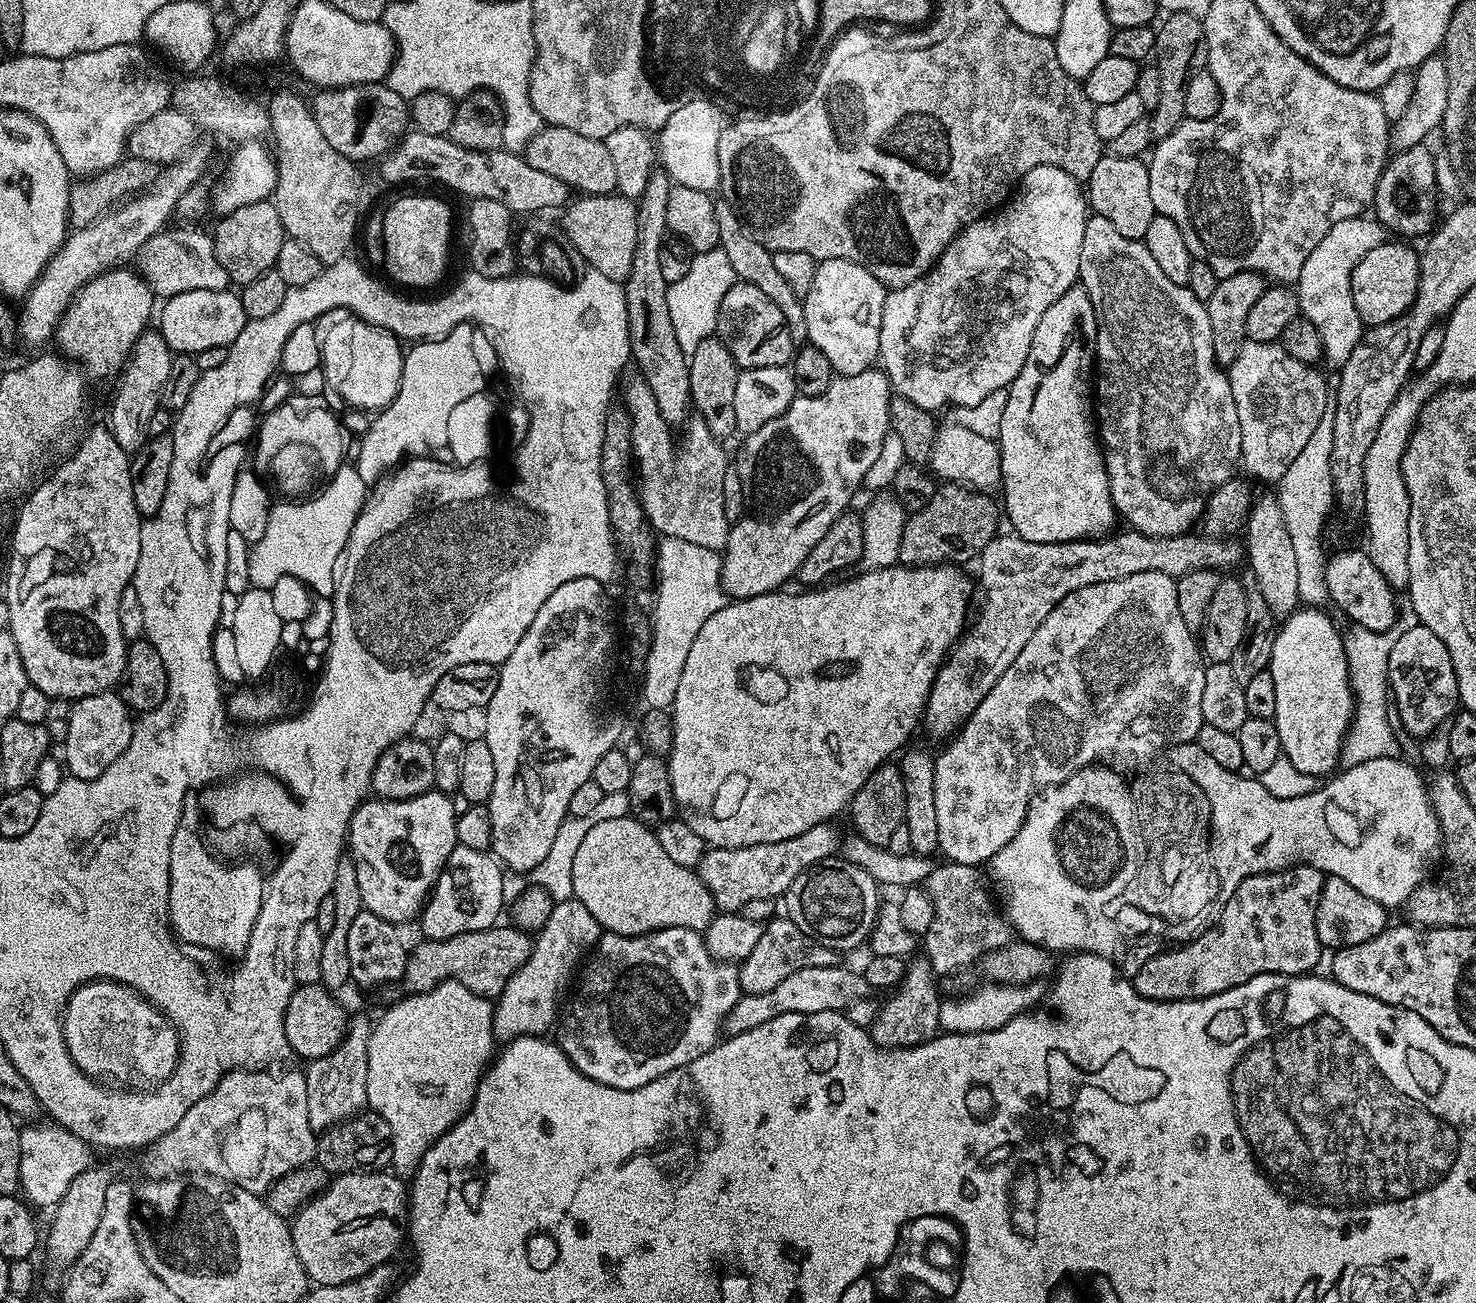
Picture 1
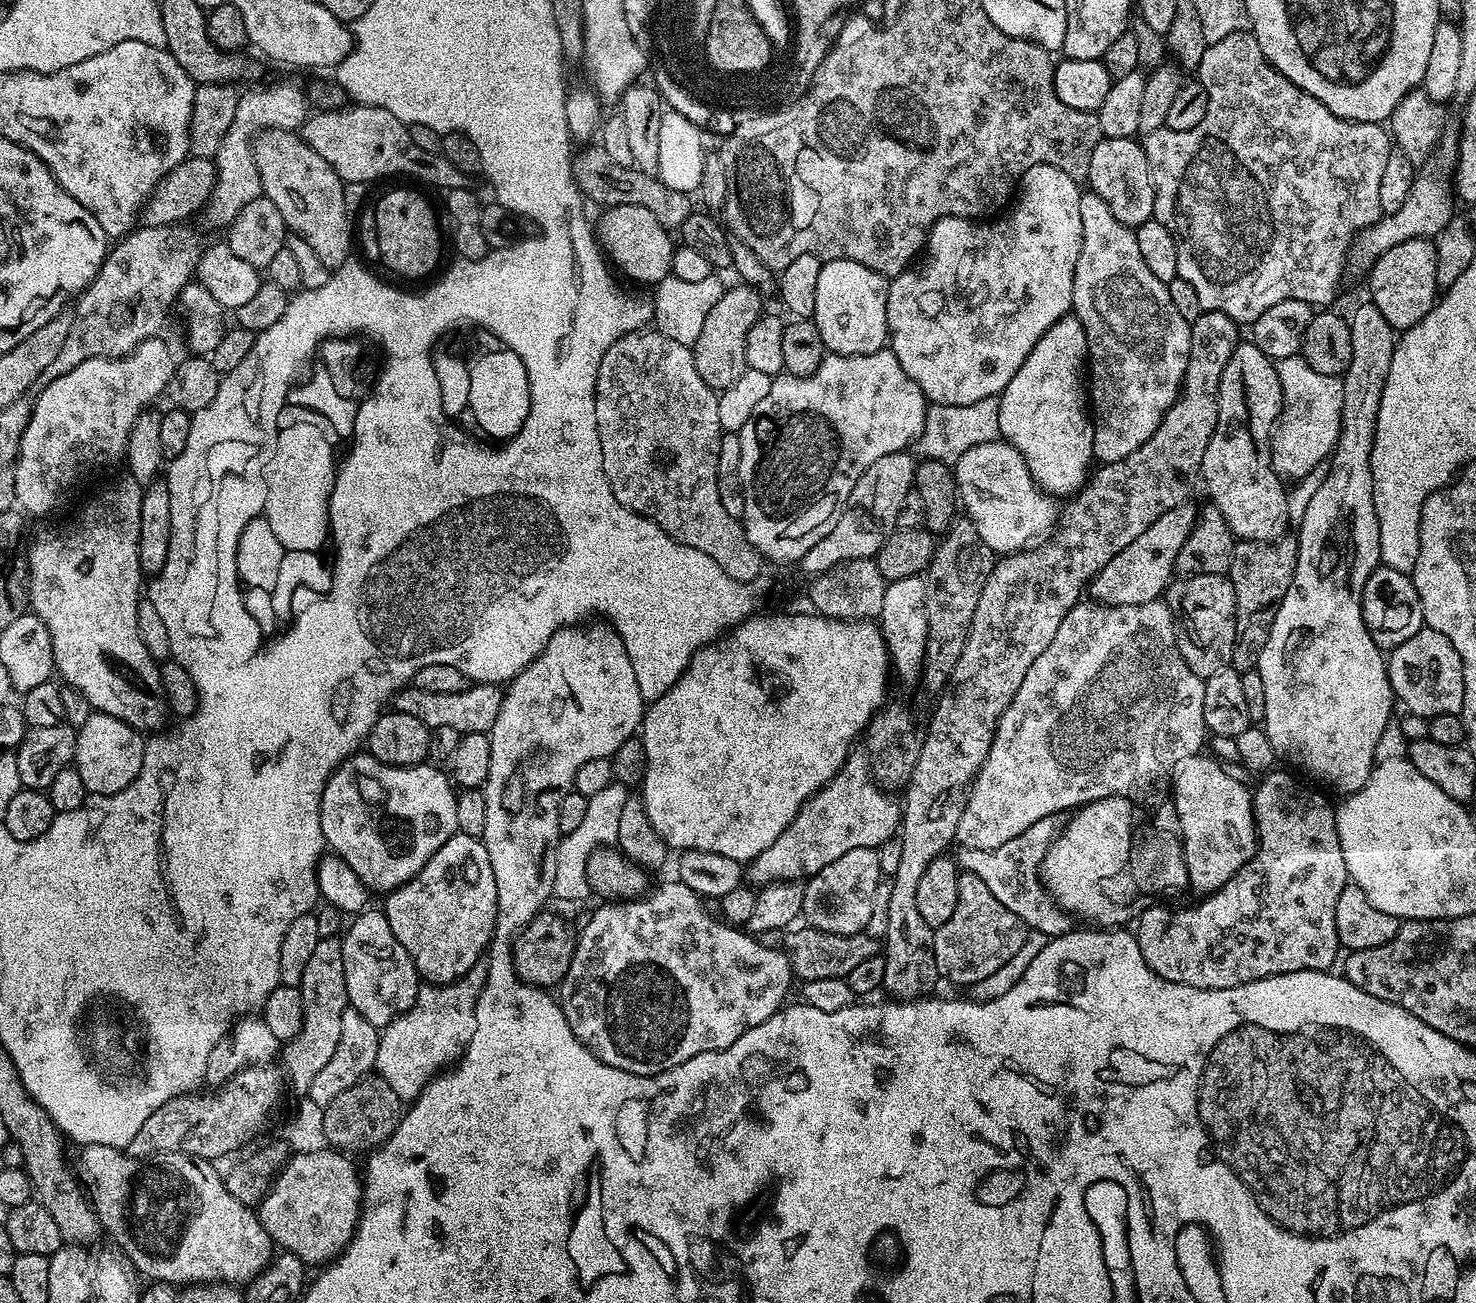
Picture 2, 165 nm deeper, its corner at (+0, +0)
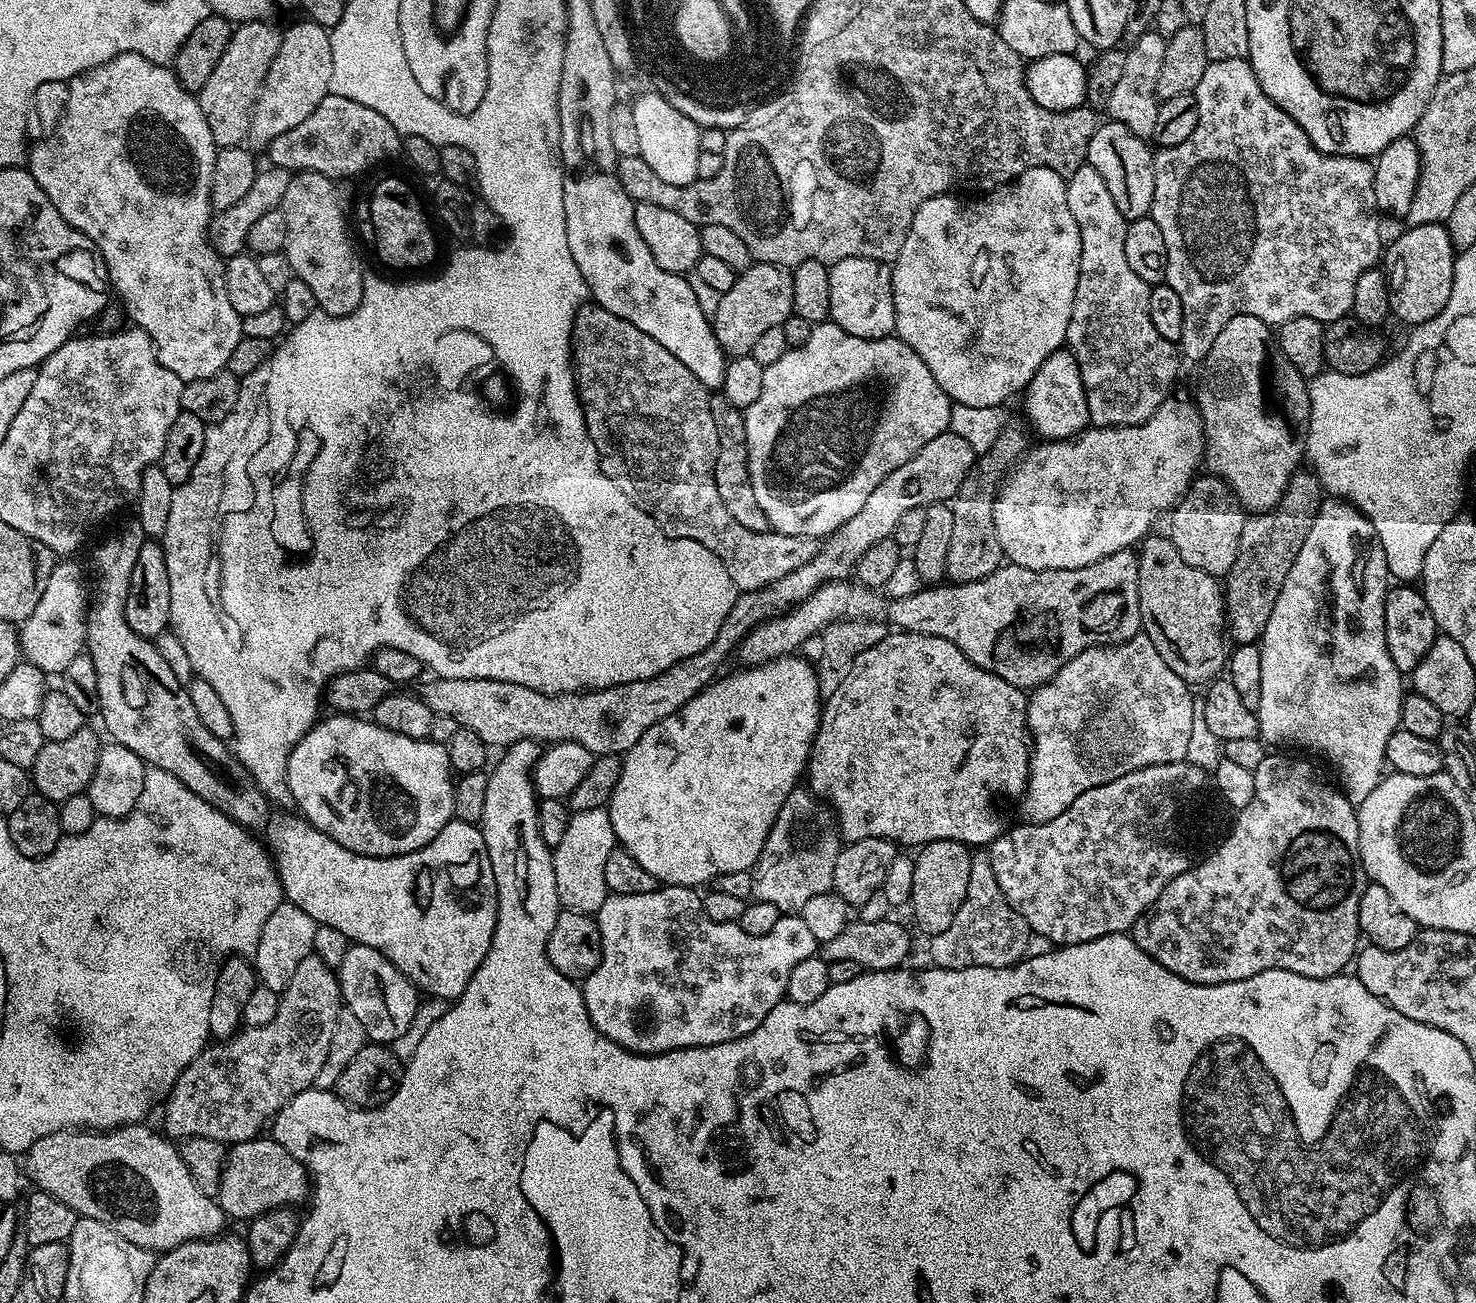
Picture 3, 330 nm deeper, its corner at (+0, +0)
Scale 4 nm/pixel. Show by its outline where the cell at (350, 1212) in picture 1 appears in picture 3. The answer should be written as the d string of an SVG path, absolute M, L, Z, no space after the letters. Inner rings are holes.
M271 1138L247 1140L227 1149L221 1174L218 1199L225 1217L251 1222L266 1210L300 1206L310 1196L310 1177L307 1168L286 1146Z

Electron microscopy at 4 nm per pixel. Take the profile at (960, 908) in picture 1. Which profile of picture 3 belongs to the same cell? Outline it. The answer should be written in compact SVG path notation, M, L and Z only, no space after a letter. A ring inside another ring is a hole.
M976 850L972 852L970 862L970 882L966 886L966 898L962 906L958 906L958 914L954 914L954 922L946 926L938 935L931 937L928 952L932 955L931 963L938 968L962 970L970 966L990 966L991 968L1010 968L1025 959L1024 951L1030 935L1026 918L1006 902L1006 894L1002 894L1002 886L998 886L998 878L994 878L994 866L990 866L987 851Z

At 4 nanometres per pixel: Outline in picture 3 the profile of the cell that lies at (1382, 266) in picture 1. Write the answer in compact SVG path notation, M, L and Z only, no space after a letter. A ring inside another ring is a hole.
M1423 224L1422 226L1408 226L1405 227L1405 232L1393 242L1392 245L1387 245L1386 251L1382 256L1382 271L1384 279L1388 281L1388 306L1393 317L1397 316L1402 323L1408 324L1407 326L1415 326L1426 322L1430 318L1434 318L1442 310L1442 306L1446 306L1446 298L1450 298L1450 286L1454 286L1454 262L1456 261L1458 252L1453 247L1450 240L1450 234L1447 233L1444 224Z

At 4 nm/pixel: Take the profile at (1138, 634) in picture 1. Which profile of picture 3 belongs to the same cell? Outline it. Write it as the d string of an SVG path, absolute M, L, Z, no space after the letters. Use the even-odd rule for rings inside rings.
M1143 634L1127 640L1125 644L1109 644L1099 648L1088 648L1082 654L1070 658L1054 678L1050 678L1035 689L1028 697L1028 731L1030 733L1032 748L1032 761L1028 767L1028 787L1024 789L1022 803L1024 812L1029 821L1034 824L1045 824L1050 822L1050 818L1058 818L1078 794L1086 794L1086 790L1094 790L1094 786L1102 786L1106 782L1114 782L1114 778L1122 778L1122 774L1130 774L1134 770L1142 770L1146 766L1158 766L1159 764L1169 764L1185 759L1189 754L1188 747L1192 744L1192 731L1198 728L1198 708L1192 705L1193 689L1170 666L1166 666L1166 658L1158 654L1154 642Z

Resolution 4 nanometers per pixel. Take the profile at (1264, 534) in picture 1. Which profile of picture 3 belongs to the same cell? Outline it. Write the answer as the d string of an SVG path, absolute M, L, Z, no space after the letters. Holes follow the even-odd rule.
M1250 314L1230 318L1202 362L1200 389L1194 395L1200 421L1204 423L1203 463L1206 468L1208 464L1211 475L1227 482L1236 496L1236 504L1248 514L1270 511L1288 489L1293 472L1301 467L1306 456L1310 426L1308 380L1294 370L1289 360L1278 355L1276 347L1273 329L1262 318Z

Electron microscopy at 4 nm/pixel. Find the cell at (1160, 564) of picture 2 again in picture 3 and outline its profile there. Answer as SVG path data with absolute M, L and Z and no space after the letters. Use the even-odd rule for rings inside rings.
M1125 550L1074 570L1030 570L1026 566L1004 562L981 580L965 584L948 582L943 586L924 586L913 596L889 599L885 608L885 597L877 589L848 580L831 580L814 590L810 598L795 604L787 612L764 620L754 630L750 630L739 646L739 663L751 666L776 660L779 656L791 656L811 636L812 639L819 637L826 626L839 620L879 620L885 616L893 629L946 638L946 642L954 642L954 646L958 646L958 650L962 650L962 654L966 654L966 658L970 658L970 662L974 662L982 670L998 674L998 678L1019 688L1035 690L1054 678L1054 674L1058 674L1058 670L1062 670L1062 666L1066 666L1070 658L1082 654L1088 648L1125 644L1130 638L1141 635L1138 606L1139 561L1140 557L1135 551Z

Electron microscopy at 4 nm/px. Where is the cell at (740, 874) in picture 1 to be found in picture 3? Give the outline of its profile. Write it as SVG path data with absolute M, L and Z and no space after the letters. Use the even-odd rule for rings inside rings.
M889 631L882 642L870 646L870 650L862 650L848 668L843 669L840 681L832 693L827 693L820 709L820 725L816 736L812 739L812 754L808 758L806 784L815 795L827 802L836 814L836 822L840 829L841 841L853 844L862 838L886 838L897 846L916 844L923 846L939 840L953 840L969 846L987 846L1000 835L1002 825L996 816L992 816L992 800L999 796L1023 797L1028 787L1028 767L1032 761L1030 733L1028 731L1028 697L1023 688L1014 686L998 674L990 674L982 670L954 642L946 642L946 638L927 636L921 632Z

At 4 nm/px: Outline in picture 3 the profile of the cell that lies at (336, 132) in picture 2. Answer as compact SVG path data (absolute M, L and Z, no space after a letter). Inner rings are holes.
M328 95L314 106L314 110L294 130L278 134L268 144L267 163L273 168L284 168L290 173L317 172L329 176L332 181L344 177L359 177L359 172L388 160L401 151L401 135L370 106L354 102L350 98Z

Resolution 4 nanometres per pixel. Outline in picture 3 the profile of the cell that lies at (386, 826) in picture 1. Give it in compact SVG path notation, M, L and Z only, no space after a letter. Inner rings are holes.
M328 714L328 717L326 716L317 719L311 730L293 746L286 766L288 794L291 803L293 805L296 803L300 807L297 808L299 815L303 816L322 834L334 838L334 842L338 842L338 846L346 846L346 850L363 856L401 856L430 843L448 825L448 821L453 819L452 785L454 773L450 766L447 747L443 744L435 744L429 739L419 740L418 738L406 738L406 734L394 734L394 730L386 730L382 726L373 724L371 719L364 716L345 716L343 714Z

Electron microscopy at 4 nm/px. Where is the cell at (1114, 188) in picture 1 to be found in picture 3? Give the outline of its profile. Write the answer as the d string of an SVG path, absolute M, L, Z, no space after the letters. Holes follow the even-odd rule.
M1104 122L1097 127L1094 138L1090 138L1087 163L1091 164L1098 174L1102 174L1102 182L1106 182L1106 190L1110 190L1110 198L1114 198L1114 206L1122 210L1124 219L1137 220L1149 215L1154 198L1154 152L1149 141L1136 136L1126 126L1115 122Z

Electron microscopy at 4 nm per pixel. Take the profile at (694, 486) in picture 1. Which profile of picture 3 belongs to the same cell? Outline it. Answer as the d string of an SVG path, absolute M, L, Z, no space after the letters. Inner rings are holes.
M599 306L588 307L581 307L580 311L576 313L576 319L572 321L572 366L576 378L576 392L580 396L580 404L584 407L586 430L594 442L594 450L598 450L602 470L606 474L606 478L610 478L610 482L614 482L616 491L620 492L624 499L630 501L633 506L639 508L641 513L647 516L649 521L655 524L667 539L689 540L701 548L710 550L710 554L717 556L720 564L726 566L726 574L731 587L740 592L758 590L770 582L778 582L778 578L790 574L790 570L798 570L798 566L810 562L810 558L814 558L814 554L821 545L821 541L817 537L791 536L771 530L766 532L746 530L746 526L739 524L726 511L726 505L722 503L722 498L718 495L718 486L714 486L714 462L718 458L718 429L714 427L714 414L710 414L709 389L704 388L702 382L698 382L698 378L694 378L694 374L690 374L690 370L686 370L686 366L682 366L682 362L678 362L678 358L674 358L674 354L670 354L670 350L666 350L666 346L654 342L654 338L650 338L650 334L642 334L642 330L638 330L638 326L630 326L630 322L610 314L610 310Z

